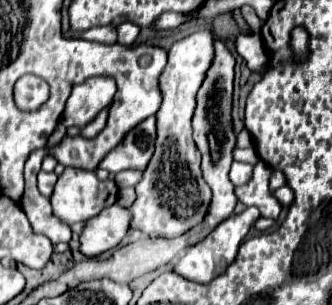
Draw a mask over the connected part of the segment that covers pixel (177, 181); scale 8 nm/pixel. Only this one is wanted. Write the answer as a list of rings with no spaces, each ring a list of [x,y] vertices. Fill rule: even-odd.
[[[205,30],[195,32],[195,34],[175,42],[169,48],[167,54],[169,54],[167,66],[159,76],[159,90],[161,90],[163,102],[161,102],[159,112],[155,114],[155,118],[157,118],[155,152],[151,156],[151,160],[149,160],[149,166],[143,172],[143,178],[135,186],[137,200],[129,208],[131,210],[131,228],[129,228],[129,232],[139,230],[139,232],[145,232],[147,236],[159,236],[159,238],[175,238],[175,236],[181,236],[187,230],[195,228],[197,224],[203,222],[203,218],[207,216],[209,204],[211,204],[211,188],[203,180],[203,174],[201,174],[201,168],[199,168],[201,166],[199,150],[197,150],[197,146],[195,146],[195,142],[191,138],[191,116],[193,116],[193,110],[195,110],[195,96],[197,96],[197,90],[199,90],[199,86],[203,82],[203,74],[207,72],[207,66],[211,66],[213,36],[211,36],[211,32],[205,32]],[[161,188],[173,188],[173,208],[161,200]]]

